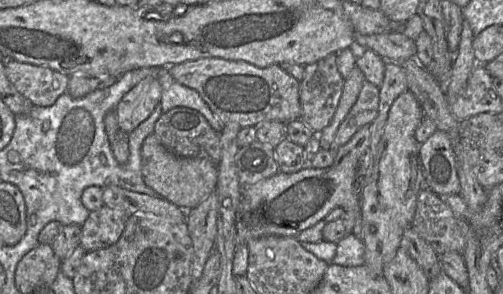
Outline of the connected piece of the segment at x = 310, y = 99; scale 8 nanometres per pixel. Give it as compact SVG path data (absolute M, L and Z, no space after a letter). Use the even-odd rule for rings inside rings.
M331 54L312 64L305 65L305 75L300 82L299 101L301 105L300 119L318 135L331 122L343 92L345 80L341 76L336 63L336 54Z

